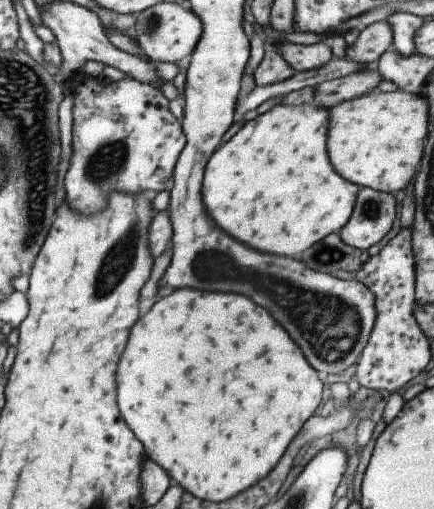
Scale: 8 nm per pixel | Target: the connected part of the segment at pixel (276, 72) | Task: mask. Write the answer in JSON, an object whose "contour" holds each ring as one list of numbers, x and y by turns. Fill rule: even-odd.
{"contour":[[267,45,253,71,253,78,256,86,267,86,280,83,294,73,296,73,295,69,283,60,283,56]]}

